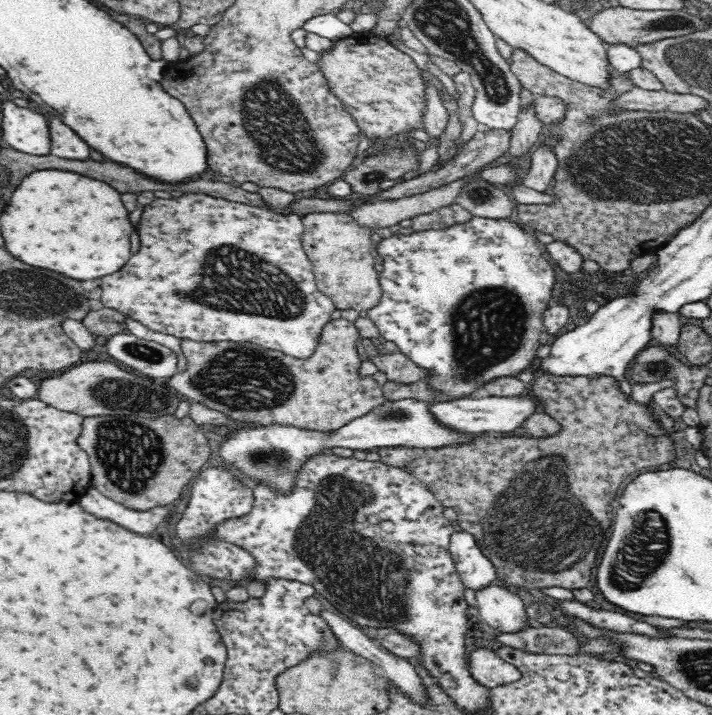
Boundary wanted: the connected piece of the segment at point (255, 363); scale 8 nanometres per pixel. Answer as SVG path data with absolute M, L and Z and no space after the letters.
M344 318L324 326L322 342L308 360L294 360L248 342L182 340L188 372L172 376L170 386L190 402L200 402L212 412L228 414L240 422L334 436L354 418L368 414L386 400L384 390L372 378L358 376L362 364L356 350L358 340L358 330Z

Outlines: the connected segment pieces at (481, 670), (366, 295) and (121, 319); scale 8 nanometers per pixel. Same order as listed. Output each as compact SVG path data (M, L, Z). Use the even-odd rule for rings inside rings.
M472 648L468 660L470 660L472 678L478 684L488 686L490 690L494 690L498 686L508 686L508 684L522 682L522 678L524 678L522 672L518 668L510 666L506 656L502 656L502 654Z
M322 212L322 214L308 214L304 218L304 236L302 246L308 254L312 270L316 274L318 288L336 304L338 310L356 310L368 312L374 308L382 296L378 286L378 274L374 270L374 256L372 256L372 232L358 228L352 218L344 212Z
M98 308L94 312L90 312L84 318L84 326L98 338L114 338L118 334L122 334L126 330L126 318L128 314L124 314L122 310L116 308Z

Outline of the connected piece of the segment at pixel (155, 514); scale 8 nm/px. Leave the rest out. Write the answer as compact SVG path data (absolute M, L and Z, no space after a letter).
M92 486L84 492L84 496L78 500L88 512L100 516L100 518L108 518L136 534L154 534L160 536L164 526L166 526L166 518L172 516L174 510L168 508L152 508L152 510L132 510L124 504L118 504L110 498L106 498L104 494L100 494L98 490L94 490Z

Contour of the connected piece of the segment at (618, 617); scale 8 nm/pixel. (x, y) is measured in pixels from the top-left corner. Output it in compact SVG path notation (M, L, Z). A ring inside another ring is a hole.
M560 602L560 608L568 610L570 614L576 614L580 618L586 618L598 626L604 626L604 628L612 628L612 630L620 630L620 632L642 632L642 634L652 634L652 638L666 638L668 634L666 632L660 632L658 628L654 626L648 626L648 624L642 624L642 622L636 622L624 614L618 614L618 612L594 612L582 604L574 604L574 602Z

